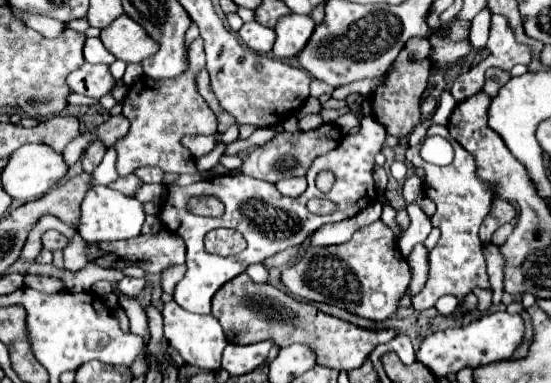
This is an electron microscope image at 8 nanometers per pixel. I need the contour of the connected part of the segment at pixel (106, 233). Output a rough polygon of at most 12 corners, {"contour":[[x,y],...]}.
{"contour":[[95,186],[81,202],[85,242],[125,240],[145,221],[137,198]]}

